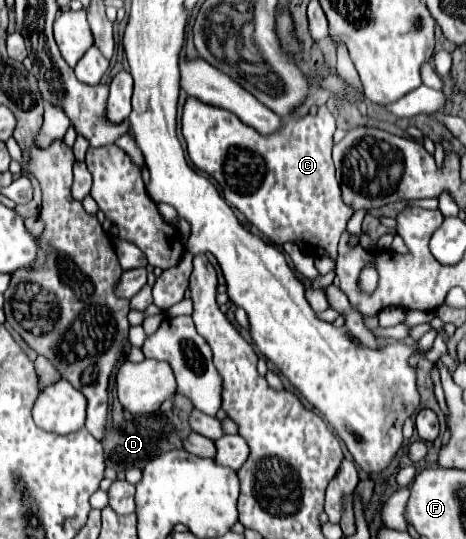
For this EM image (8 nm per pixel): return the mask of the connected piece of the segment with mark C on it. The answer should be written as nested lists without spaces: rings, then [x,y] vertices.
[[[187,98],[181,124],[191,162],[217,180],[227,204],[241,210],[261,234],[279,246],[295,242],[315,258],[337,258],[339,238],[355,210],[343,202],[335,178],[331,150],[337,124],[327,106],[321,106],[315,116],[285,120],[279,132],[261,136],[233,112]]]

